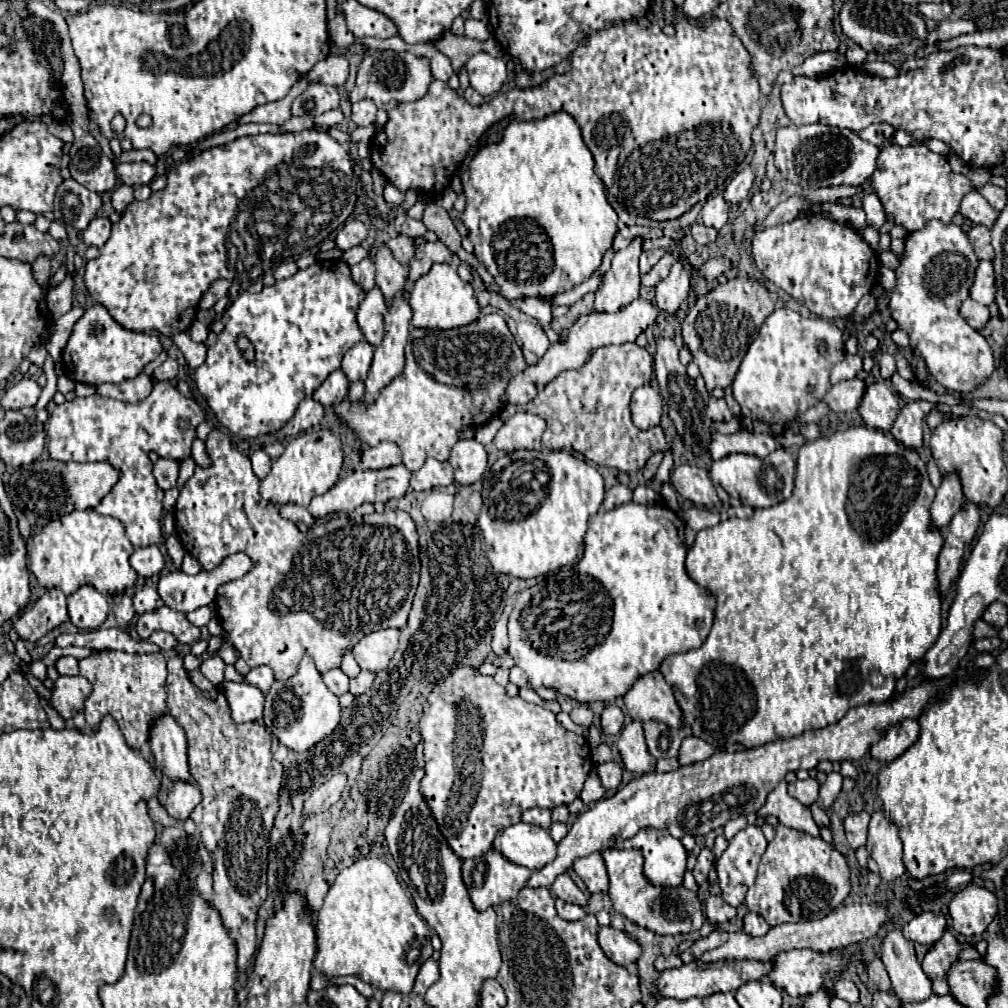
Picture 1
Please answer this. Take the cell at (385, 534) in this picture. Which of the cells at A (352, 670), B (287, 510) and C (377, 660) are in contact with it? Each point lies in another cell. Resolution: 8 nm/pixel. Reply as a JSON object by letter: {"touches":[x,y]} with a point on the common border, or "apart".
{"A":{"touches":[342,657]},"B":{"touches":[283,516]},"C":{"touches":[372,632]}}

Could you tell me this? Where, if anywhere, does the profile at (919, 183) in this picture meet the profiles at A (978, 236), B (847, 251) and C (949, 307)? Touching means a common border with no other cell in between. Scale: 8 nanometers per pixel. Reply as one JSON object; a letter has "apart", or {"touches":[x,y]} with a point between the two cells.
{"A":"apart","B":"apart","C":{"touches":[927,222]}}

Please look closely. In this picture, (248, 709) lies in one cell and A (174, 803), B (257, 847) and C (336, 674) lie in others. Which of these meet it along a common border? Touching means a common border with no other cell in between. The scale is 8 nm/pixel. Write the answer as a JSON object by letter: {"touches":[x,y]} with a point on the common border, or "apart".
{"A":"apart","B":{"touches":[230,710]},"C":"apart"}

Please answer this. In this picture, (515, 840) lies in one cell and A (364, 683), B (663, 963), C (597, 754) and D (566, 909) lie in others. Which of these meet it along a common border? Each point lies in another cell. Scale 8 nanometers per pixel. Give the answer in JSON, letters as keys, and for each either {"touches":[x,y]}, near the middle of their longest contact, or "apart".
{"A":"apart","B":"apart","C":"apart","D":"apart"}

